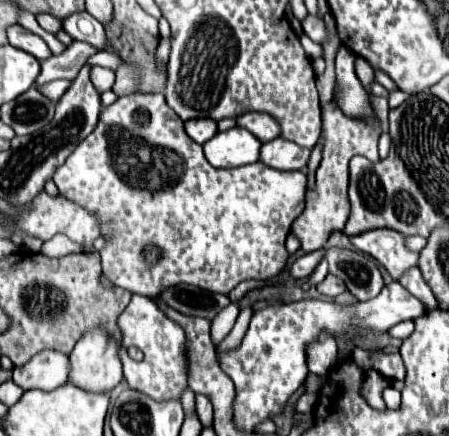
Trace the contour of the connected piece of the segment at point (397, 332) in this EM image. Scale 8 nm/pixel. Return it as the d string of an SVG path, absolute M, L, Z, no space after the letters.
M406 320L406 322L398 322L396 326L392 326L392 330L390 330L388 334L390 334L392 338L404 340L404 338L408 338L412 332L414 332L414 322L412 322L412 320Z

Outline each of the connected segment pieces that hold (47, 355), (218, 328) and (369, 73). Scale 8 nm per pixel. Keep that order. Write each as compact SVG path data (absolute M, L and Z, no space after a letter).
M42 350L24 366L14 368L14 382L24 390L54 390L68 382L70 360L58 350Z
M230 302L226 308L222 308L222 312L212 320L212 342L218 346L226 334L232 330L236 316L240 312L240 302Z
M356 56L356 74L358 74L358 78L360 78L360 82L368 88L368 84L374 80L374 68L366 62L366 60L362 60L360 56Z

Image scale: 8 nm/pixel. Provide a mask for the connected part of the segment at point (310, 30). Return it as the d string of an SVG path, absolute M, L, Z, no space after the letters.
M306 16L306 20L302 22L302 30L304 34L312 40L312 42L318 42L318 44L324 44L330 34L328 34L328 28L324 24L322 18L314 18L314 16Z

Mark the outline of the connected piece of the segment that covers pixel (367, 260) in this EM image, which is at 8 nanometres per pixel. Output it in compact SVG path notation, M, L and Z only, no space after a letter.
M328 248L326 260L330 262L330 272L336 272L346 282L346 288L356 300L370 300L380 294L384 286L382 274L370 256L352 250Z

